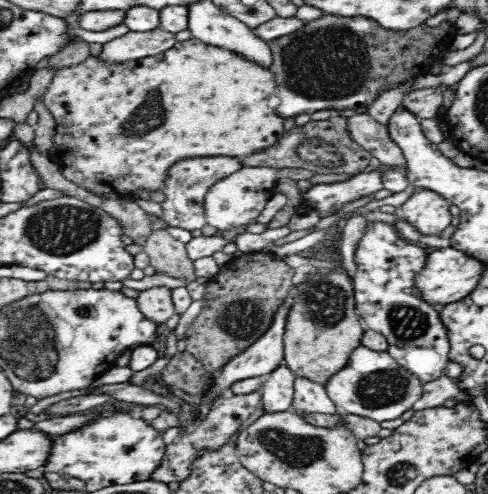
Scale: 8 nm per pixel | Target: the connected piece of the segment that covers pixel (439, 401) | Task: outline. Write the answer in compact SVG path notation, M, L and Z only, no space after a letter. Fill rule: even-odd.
M441 373L438 378L423 382L422 395L412 409L420 411L443 406L444 402L452 397L457 397L459 402L471 401L466 393L460 392L452 383L452 377Z

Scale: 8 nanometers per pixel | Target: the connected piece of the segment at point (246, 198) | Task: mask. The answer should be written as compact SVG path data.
M245 166L242 170L230 174L228 178L216 182L205 197L205 224L228 232L228 230L234 230L234 228L255 222L256 218L262 214L266 202L275 194L277 180L277 169L267 166Z

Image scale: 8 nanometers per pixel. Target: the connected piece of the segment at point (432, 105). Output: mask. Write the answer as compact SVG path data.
M444 86L410 91L404 96L400 107L405 108L419 120L434 119L442 105L443 90Z

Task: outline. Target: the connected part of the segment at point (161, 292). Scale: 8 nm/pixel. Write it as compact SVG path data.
M153 287L139 292L136 299L139 311L144 315L144 318L157 326L162 326L176 314L170 289L166 287Z

